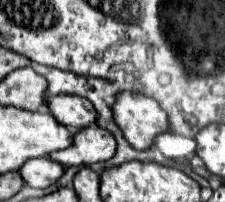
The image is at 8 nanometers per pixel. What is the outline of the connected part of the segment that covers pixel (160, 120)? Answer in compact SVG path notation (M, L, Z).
M122 92L116 96L114 120L136 150L152 148L154 138L168 132L168 116L160 104L136 92Z

